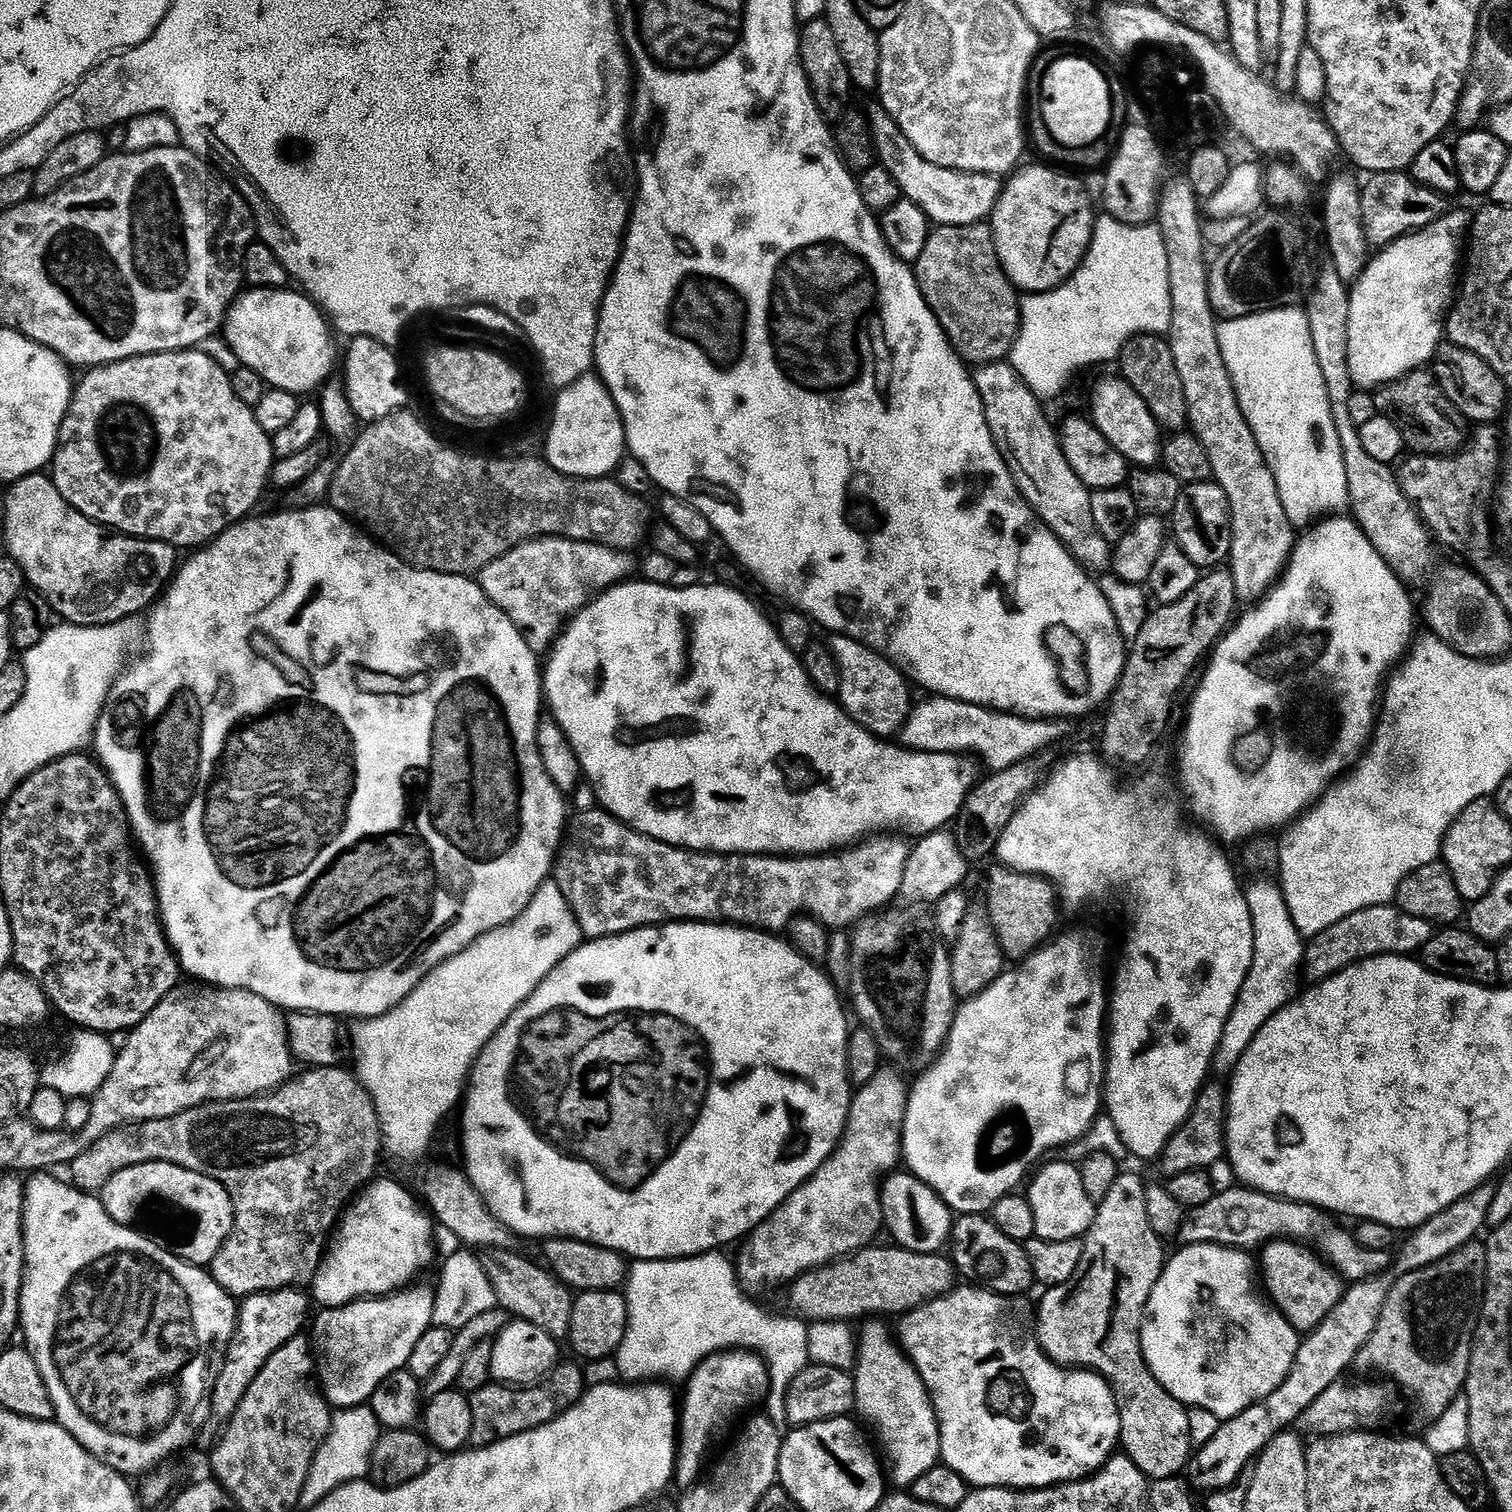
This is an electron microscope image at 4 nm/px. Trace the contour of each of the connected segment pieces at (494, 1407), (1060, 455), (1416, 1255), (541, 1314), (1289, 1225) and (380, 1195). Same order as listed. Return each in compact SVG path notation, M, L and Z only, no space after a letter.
M570 1362L557 1363L547 1378L531 1386L520 1387L499 1382L491 1383L485 1388L478 1389L476 1393L471 1393L470 1396L474 1414L474 1426L470 1441L472 1448L485 1448L499 1440L514 1438L518 1434L548 1424L551 1420L555 1420L560 1413L576 1404L586 1390L581 1368Z
M1008 362L981 364L975 369L974 379L982 398L986 422L1024 499L1085 569L1107 569L1112 563L1113 545L1095 524L1091 512L1092 492L1080 481L1078 474L1070 470L1061 437L1057 429L1056 432L1052 429L1040 405L1043 404L1041 397L1030 391Z
M1491 1183L1481 1184L1468 1195L1464 1195L1458 1202L1452 1203L1446 1210L1440 1211L1438 1215L1432 1216L1424 1224L1415 1229L1411 1236L1399 1250L1395 1253L1394 1260L1397 1265L1402 1264L1400 1268L1402 1274L1415 1272L1418 1269L1427 1268L1444 1260L1451 1253L1456 1252L1462 1247L1471 1243L1475 1236L1483 1227L1485 1227L1488 1211L1492 1205L1492 1193L1494 1191Z
M496 1250L483 1257L483 1265L488 1272L489 1280L493 1284L497 1305L517 1320L525 1320L542 1330L546 1330L550 1335L557 1338L567 1337L570 1330L570 1318L572 1317L573 1293L567 1284L561 1284L547 1267L535 1264L532 1260L527 1260L524 1256L518 1256L514 1250Z
M1235 1186L1225 1192L1217 1191L1206 1202L1206 1206L1191 1209L1190 1219L1181 1227L1178 1240L1181 1245L1220 1244L1223 1248L1239 1248L1241 1250L1263 1249L1273 1240L1290 1240L1308 1242L1317 1240L1320 1243L1319 1253L1345 1281L1355 1282L1369 1279L1372 1274L1367 1269L1367 1253L1356 1241L1351 1231L1339 1228L1335 1219L1313 1204L1300 1204L1296 1200L1282 1200L1278 1196L1267 1196L1264 1192L1256 1192L1253 1188Z
M379 1180L369 1183L349 1203L331 1237L326 1255L320 1261L320 1268L310 1281L311 1295L315 1303L316 1300L320 1303L321 1309L340 1308L354 1300L389 1296L399 1292L409 1287L416 1280L415 1276L436 1256L436 1248L432 1245L433 1217L421 1207L418 1200L416 1205L415 1198L402 1185L395 1184L392 1180Z

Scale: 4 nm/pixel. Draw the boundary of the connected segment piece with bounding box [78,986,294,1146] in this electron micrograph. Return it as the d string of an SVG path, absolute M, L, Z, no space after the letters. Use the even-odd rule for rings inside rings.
M177 986L170 995L162 998L162 1002L150 1010L147 1018L127 1033L128 1041L124 1049L120 1048L115 1053L113 1069L102 1082L101 1088L91 1097L90 1120L78 1132L81 1145L98 1142L98 1138L113 1128L131 1126L145 1120L170 1118L188 1108L198 1108L205 1102L215 1101L225 1095L224 1080L220 1076L228 1076L232 1083L231 1095L236 1098L267 1094L293 1079L292 1045L288 1042L288 1025L281 1009L266 998L241 988L184 987Z

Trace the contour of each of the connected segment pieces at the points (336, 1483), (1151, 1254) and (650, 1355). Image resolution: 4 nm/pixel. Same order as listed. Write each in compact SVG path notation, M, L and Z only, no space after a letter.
M371 1407L345 1408L332 1417L328 1436L324 1439L312 1463L312 1472L308 1476L309 1485L324 1484L323 1491L330 1493L354 1480L365 1479L372 1466L372 1451L381 1434L381 1426L376 1421Z
M1121 1171L1110 1194L1099 1201L1096 1217L1090 1230L1082 1237L1084 1249L1082 1262L1070 1278L1070 1282L1049 1287L1040 1300L1040 1309L1034 1312L1036 1340L1044 1355L1065 1368L1097 1372L1103 1376L1116 1394L1116 1405L1120 1407L1120 1439L1123 1455L1129 1456L1152 1480L1170 1480L1181 1475L1184 1467L1189 1467L1194 1456L1194 1441L1190 1430L1190 1412L1179 1400L1174 1399L1148 1371L1144 1351L1140 1345L1140 1327L1144 1321L1144 1311L1150 1294L1164 1272L1166 1255L1165 1241L1156 1235L1146 1214L1144 1197L1145 1181L1140 1181L1134 1173Z
M723 1251L704 1252L701 1256L685 1256L683 1260L641 1260L631 1265L628 1279L626 1281L626 1299L628 1301L628 1329L622 1338L622 1342L618 1346L614 1357L616 1368L620 1371L619 1379L624 1382L652 1382L657 1378L668 1378L664 1376L673 1376L674 1379L683 1381L685 1378L695 1372L697 1366L714 1356L718 1352L727 1352L729 1350L747 1350L755 1352L761 1360L765 1361L768 1366L768 1383L770 1391L766 1396L766 1415L768 1419L773 1420L777 1426L788 1424L788 1415L786 1414L786 1402L784 1397L788 1395L788 1387L794 1382L794 1378L798 1378L798 1374L810 1363L808 1355L808 1329L809 1325L799 1318L788 1316L771 1316L768 1312L763 1312L758 1305L752 1300L744 1297L745 1289L742 1287L742 1281L738 1275L738 1268L735 1263L730 1264L725 1258Z

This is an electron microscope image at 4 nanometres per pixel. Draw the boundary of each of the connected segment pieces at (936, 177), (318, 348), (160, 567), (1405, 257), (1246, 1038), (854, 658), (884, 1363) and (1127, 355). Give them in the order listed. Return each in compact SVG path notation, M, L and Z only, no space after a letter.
M873 106L872 109L867 109L866 115L872 126L872 141L876 144L879 167L885 168L892 175L894 182L898 182L901 193L907 199L913 200L933 225L966 226L979 224L991 217L1002 191L1001 177L934 166L934 162L926 162L926 158L922 158L922 154L914 150L910 138L902 134L887 110Z
M288 288L247 291L231 301L222 329L222 336L228 339L233 354L241 360L239 363L254 370L257 377L273 389L295 394L319 389L331 374L332 367L335 364L337 367L338 352L336 356L328 324L315 308L317 305L307 295Z
M33 474L23 476L21 480L15 480L7 489L8 497L4 500L4 540L8 543L7 555L15 564L19 564L24 572L25 581L35 591L44 595L45 602L48 603L49 609L56 612L61 617L61 621L77 624L83 628L101 628L107 624L123 624L131 621L131 616L136 616L140 611L151 609L153 605L161 599L162 593L169 587L170 581L175 577L178 571L178 549L173 544L167 544L161 540L141 540L139 536L126 536L123 532L109 530L105 525L98 524L96 521L83 516L77 508L70 506L70 502L56 488L55 482L47 475Z
M1449 211L1430 226L1417 228L1408 235L1397 235L1389 248L1373 255L1359 280L1351 285L1350 322L1348 323L1348 365L1357 389L1379 390L1402 379L1409 372L1433 363L1442 347L1446 317L1458 292L1458 273L1462 268L1462 249L1470 232L1470 216Z
M1260 878L1256 882L1257 884L1247 885L1246 888L1254 938L1252 969L1234 1002L1234 1010L1222 1030L1220 1044L1216 1047L1213 1067L1217 1073L1231 1073L1265 1022L1293 999L1292 979L1295 978L1300 963L1303 965L1306 960L1305 941L1294 926L1279 883L1268 878Z
M836 634L831 639L830 651L836 657L836 667L840 669L838 696L844 711L859 719L869 732L881 738L889 737L892 733L895 735L912 711L909 685L904 673L881 653L872 651L848 636Z
M872 1318L868 1325L864 1328L864 1333L859 1333L858 1336L858 1355L856 1358L856 1363L854 1365L854 1394L856 1395L856 1407L855 1411L857 1413L861 1412L862 1415L865 1416L866 1419L872 1423L872 1428L874 1431L880 1435L880 1440L884 1443L884 1452L883 1455L886 1457L888 1455L888 1460L892 1463L892 1472L890 1468L890 1476L897 1480L900 1483L900 1486L910 1486L914 1483L918 1478L922 1478L922 1474L926 1474L926 1470L930 1470L931 1468L935 1468L938 1461L940 1460L940 1427L938 1426L938 1422L936 1421L936 1411L934 1410L934 1406L932 1405L932 1397L928 1394L928 1387L924 1384L924 1379L920 1376L919 1370L916 1369L915 1364L912 1363L911 1359L906 1355L903 1347L899 1343L896 1344L892 1341L892 1336L888 1333L888 1328L884 1324L879 1324L879 1319Z
M1163 335L1138 336L1132 345L1118 358L1123 379L1146 402L1147 408L1163 429L1170 432L1183 431L1188 425L1187 402L1180 372L1176 367L1169 341Z

